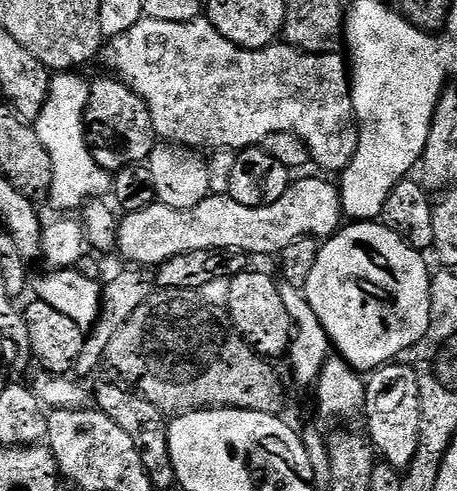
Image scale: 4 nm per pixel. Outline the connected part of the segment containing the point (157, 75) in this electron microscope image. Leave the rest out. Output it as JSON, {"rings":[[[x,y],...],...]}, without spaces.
{"rings":[[[142,17],[127,33],[108,40],[103,47],[103,60],[110,67],[112,74],[121,82],[126,83],[140,99],[146,103],[151,113],[153,129],[158,136],[167,143],[179,143],[182,147],[194,149],[224,149],[240,152],[242,149],[253,149],[264,144],[267,137],[275,133],[295,133],[309,147],[309,158],[314,164],[318,163],[325,171],[340,173],[349,166],[353,154],[357,151],[359,142],[359,124],[353,113],[353,97],[351,94],[351,75],[347,70],[347,63],[340,54],[308,55],[297,47],[288,45],[274,45],[265,47],[261,51],[248,51],[223,37],[209,24],[208,18],[202,17],[190,23],[176,23],[175,21],[155,21]]]}

